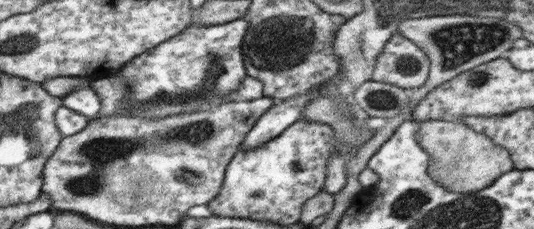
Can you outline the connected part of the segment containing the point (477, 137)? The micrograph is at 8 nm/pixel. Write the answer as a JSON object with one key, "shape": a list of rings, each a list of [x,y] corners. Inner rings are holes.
{"shape":[[[428,119],[418,122],[418,143],[430,155],[429,174],[449,191],[473,193],[489,187],[498,177],[514,169],[507,148],[495,143],[483,132],[469,128],[463,121]]]}

